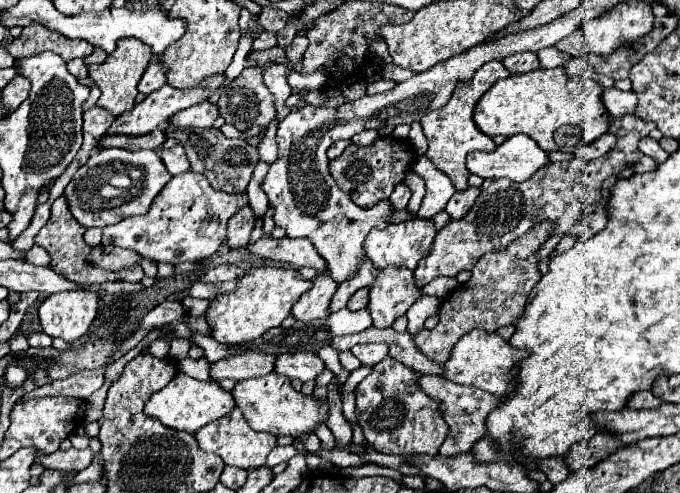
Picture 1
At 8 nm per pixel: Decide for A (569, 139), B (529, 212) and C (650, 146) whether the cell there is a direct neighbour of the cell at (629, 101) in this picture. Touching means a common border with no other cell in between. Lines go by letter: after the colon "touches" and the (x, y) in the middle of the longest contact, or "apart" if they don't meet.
A: touches (604, 105)
B: touches (623, 116)
C: apart

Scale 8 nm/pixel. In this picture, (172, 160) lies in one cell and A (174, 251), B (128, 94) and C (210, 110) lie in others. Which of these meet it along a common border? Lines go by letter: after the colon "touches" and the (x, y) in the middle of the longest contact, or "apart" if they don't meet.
A: touches (181, 173)
B: apart
C: apart

